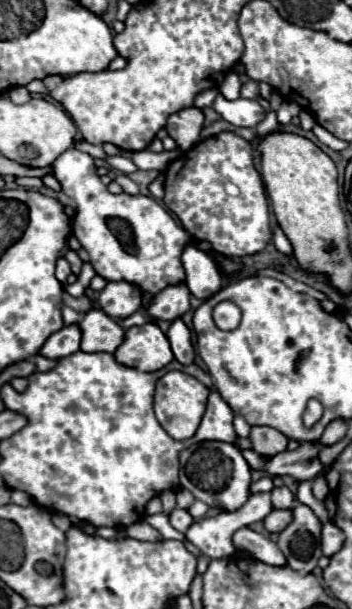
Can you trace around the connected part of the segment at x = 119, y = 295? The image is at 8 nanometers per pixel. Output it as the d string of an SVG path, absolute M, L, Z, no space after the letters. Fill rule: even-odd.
M110 281L100 291L98 303L106 315L122 319L136 313L142 307L142 291L126 281Z

